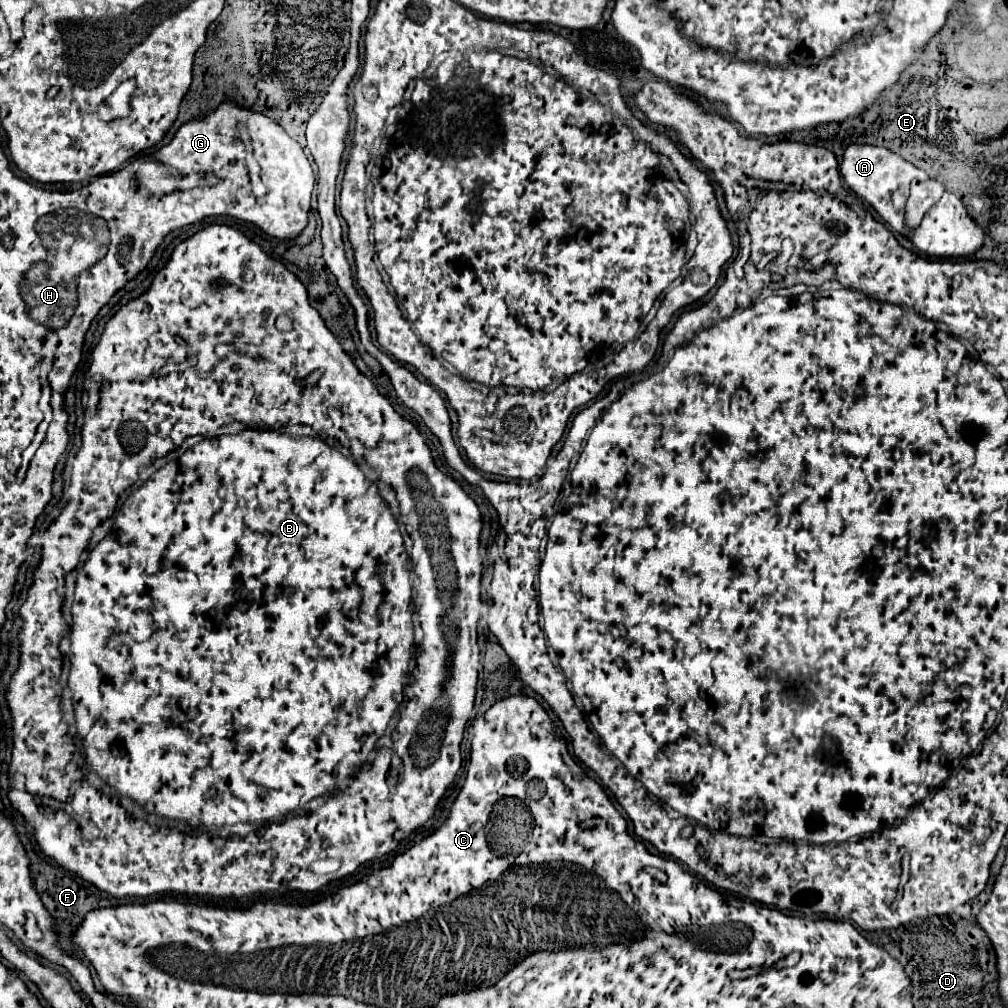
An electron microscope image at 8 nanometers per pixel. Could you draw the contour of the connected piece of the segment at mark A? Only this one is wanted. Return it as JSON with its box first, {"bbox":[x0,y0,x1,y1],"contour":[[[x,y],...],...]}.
{"bbox":[840,144,928,232],"contour":[[[850,144],[844,152],[840,172],[846,180],[846,184],[860,198],[870,202],[870,206],[880,214],[880,218],[888,226],[892,226],[896,232],[904,230],[904,206],[906,206],[906,200],[910,194],[912,180],[928,178],[928,174],[924,170],[912,166],[910,162],[906,162],[898,154],[890,152],[888,148],[878,148],[878,146],[870,146],[870,144]]]}

